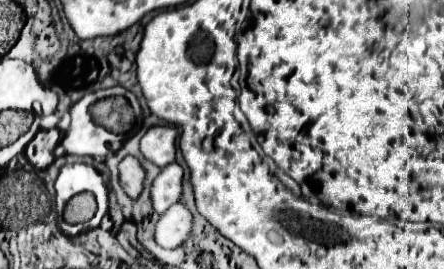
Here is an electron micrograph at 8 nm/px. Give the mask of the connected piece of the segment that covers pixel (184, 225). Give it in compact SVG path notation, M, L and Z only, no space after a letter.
M175 203L167 213L161 215L155 231L155 241L165 249L183 247L193 235L193 215L183 203Z

